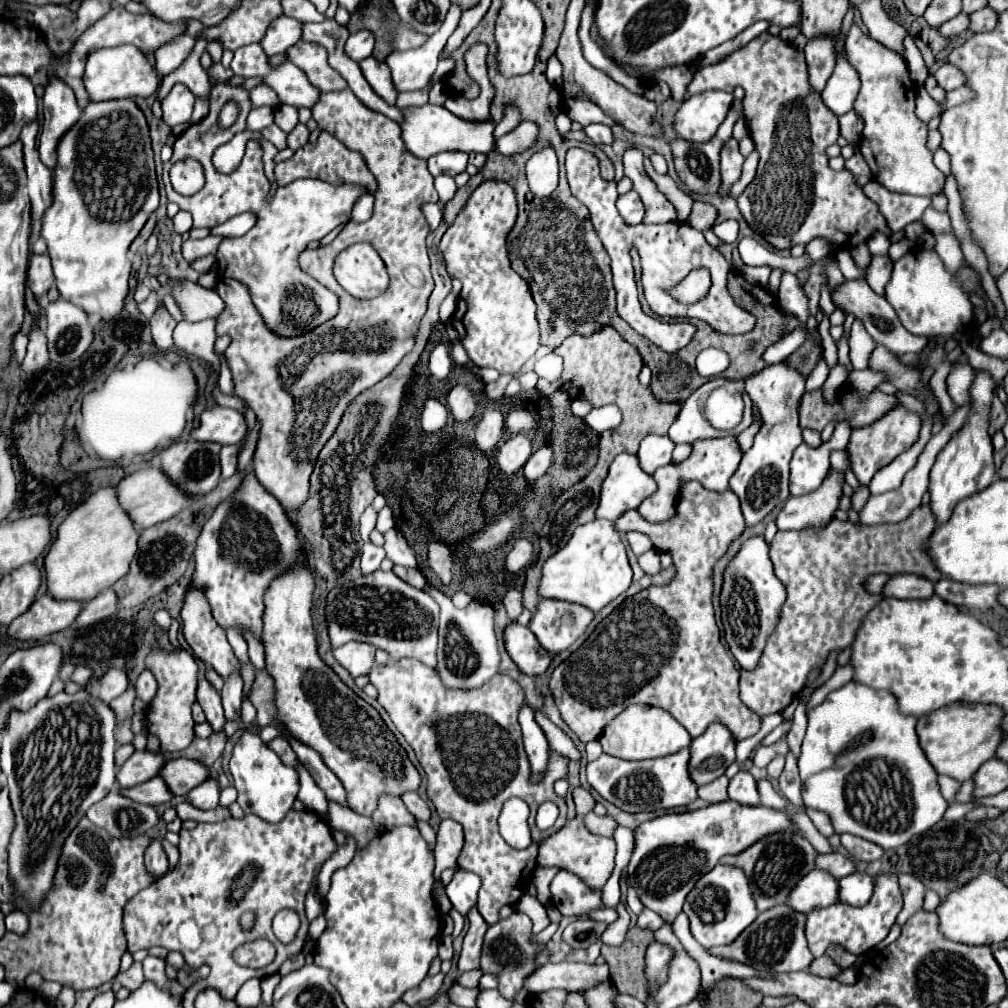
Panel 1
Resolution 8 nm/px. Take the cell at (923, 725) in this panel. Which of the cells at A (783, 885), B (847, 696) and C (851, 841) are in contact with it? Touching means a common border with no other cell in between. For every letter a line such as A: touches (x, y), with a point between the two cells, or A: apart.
A: apart
B: touches (921, 749)
C: apart

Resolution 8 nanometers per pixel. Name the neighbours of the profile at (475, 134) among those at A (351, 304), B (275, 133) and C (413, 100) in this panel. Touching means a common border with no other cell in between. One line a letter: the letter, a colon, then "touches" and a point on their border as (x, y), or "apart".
A: touches (413, 154)
B: apart
C: touches (413, 106)

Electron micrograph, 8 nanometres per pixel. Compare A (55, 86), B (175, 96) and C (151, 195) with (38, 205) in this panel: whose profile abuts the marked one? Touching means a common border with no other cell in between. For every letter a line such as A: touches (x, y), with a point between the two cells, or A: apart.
A: touches (42, 161)
B: apart
C: touches (49, 202)

